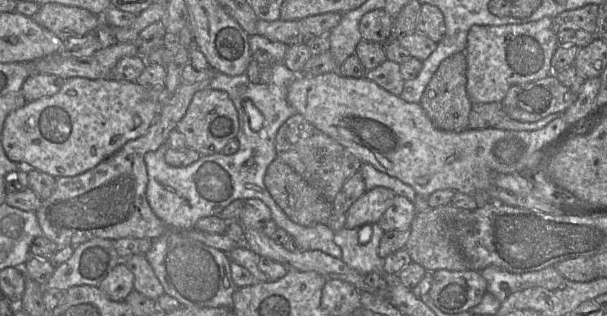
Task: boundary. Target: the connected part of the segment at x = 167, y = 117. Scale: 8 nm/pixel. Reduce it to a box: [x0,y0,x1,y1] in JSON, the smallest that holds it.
[36,67,215,247]

